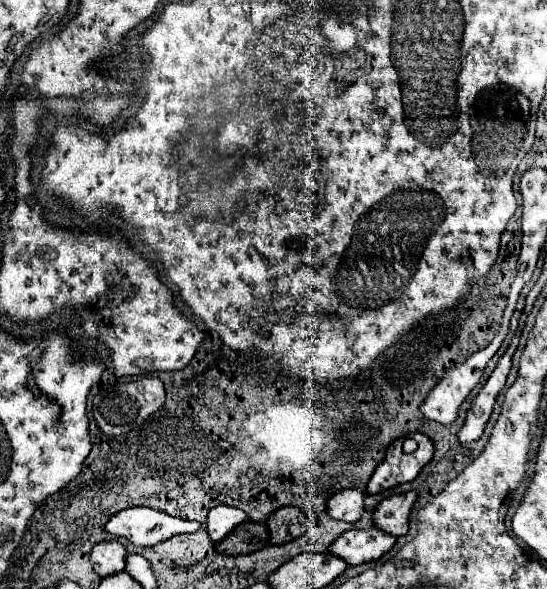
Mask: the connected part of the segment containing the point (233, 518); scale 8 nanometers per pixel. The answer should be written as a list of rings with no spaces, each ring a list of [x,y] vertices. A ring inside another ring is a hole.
[[[216,506],[208,512],[206,530],[210,540],[216,544],[222,538],[226,538],[238,524],[246,520],[246,514],[234,506]]]

